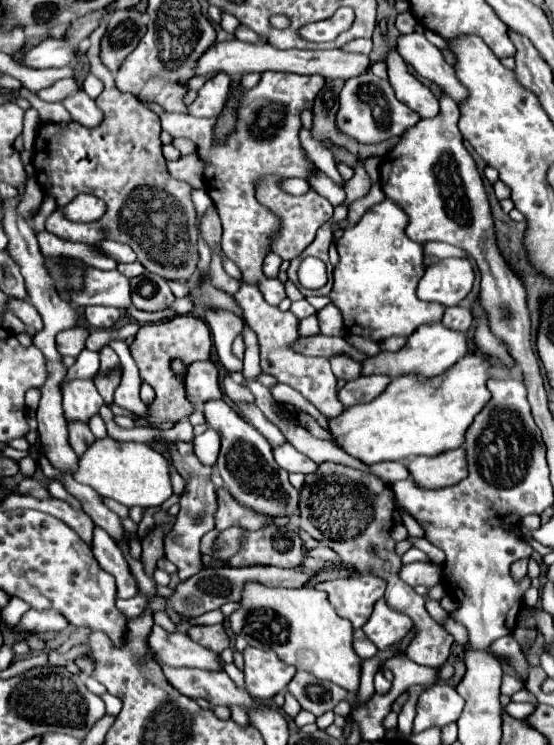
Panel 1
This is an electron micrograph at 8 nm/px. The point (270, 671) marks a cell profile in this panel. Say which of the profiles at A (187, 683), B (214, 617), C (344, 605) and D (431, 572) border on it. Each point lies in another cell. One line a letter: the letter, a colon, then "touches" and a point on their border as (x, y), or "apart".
A: touches (251, 695)
B: apart
C: apart
D: apart

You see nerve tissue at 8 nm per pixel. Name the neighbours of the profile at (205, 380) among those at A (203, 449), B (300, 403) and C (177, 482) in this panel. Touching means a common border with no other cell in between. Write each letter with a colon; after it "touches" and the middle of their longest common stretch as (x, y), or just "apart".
A: apart
B: apart
C: apart

